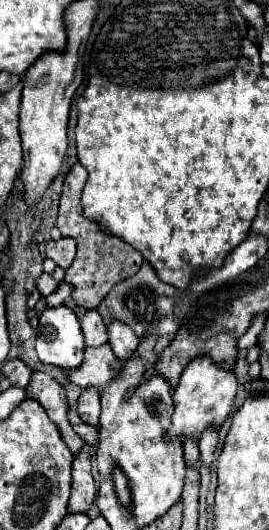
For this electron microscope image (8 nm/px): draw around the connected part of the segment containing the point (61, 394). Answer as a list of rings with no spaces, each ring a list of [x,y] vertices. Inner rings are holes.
[[[32,371],[30,383],[26,385],[26,397],[36,399],[48,413],[48,417],[58,425],[60,435],[64,439],[64,443],[70,447],[72,453],[80,451],[82,447],[82,439],[74,433],[70,419],[68,419],[68,399],[66,399],[66,391],[60,383],[56,383],[50,375],[40,373],[40,371]]]

